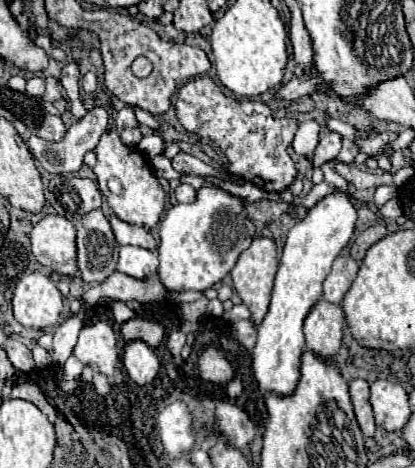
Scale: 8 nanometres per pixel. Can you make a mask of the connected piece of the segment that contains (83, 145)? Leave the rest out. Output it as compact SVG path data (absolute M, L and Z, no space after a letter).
M94 107L92 111L88 111L78 123L74 123L66 137L62 141L46 141L38 135L30 135L28 137L28 149L32 151L32 155L36 157L36 161L48 171L48 173L58 173L58 175L64 175L64 173L74 173L82 167L84 163L84 155L94 149L100 141L100 137L106 133L108 129L108 113L103 107Z

